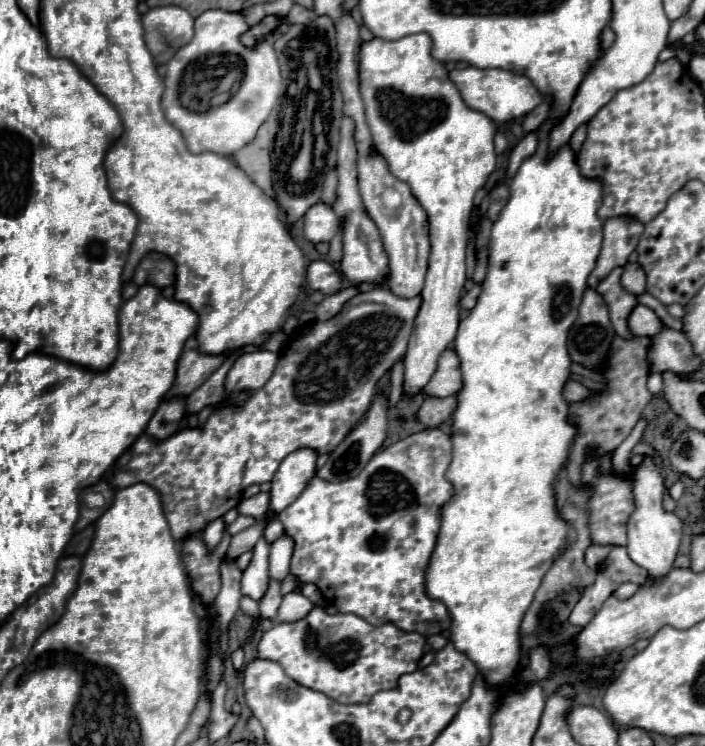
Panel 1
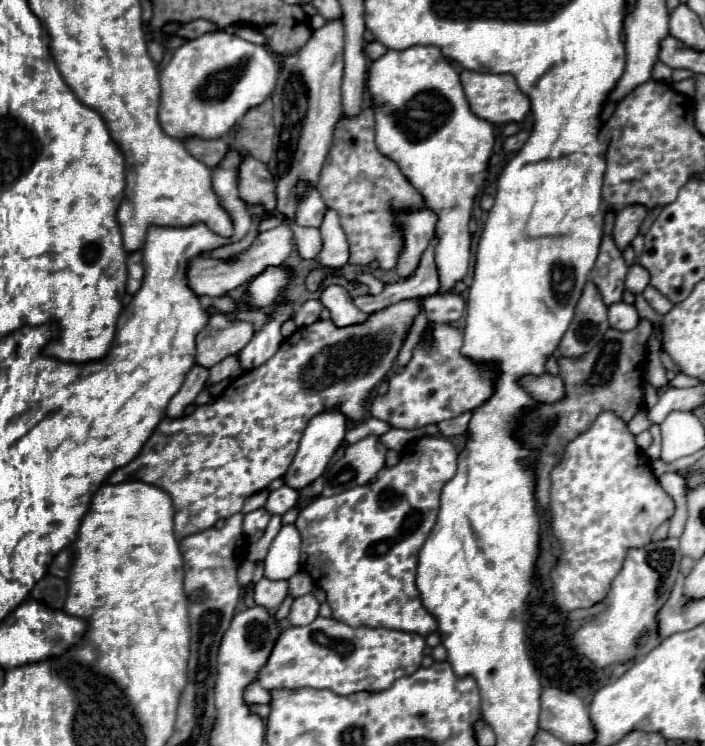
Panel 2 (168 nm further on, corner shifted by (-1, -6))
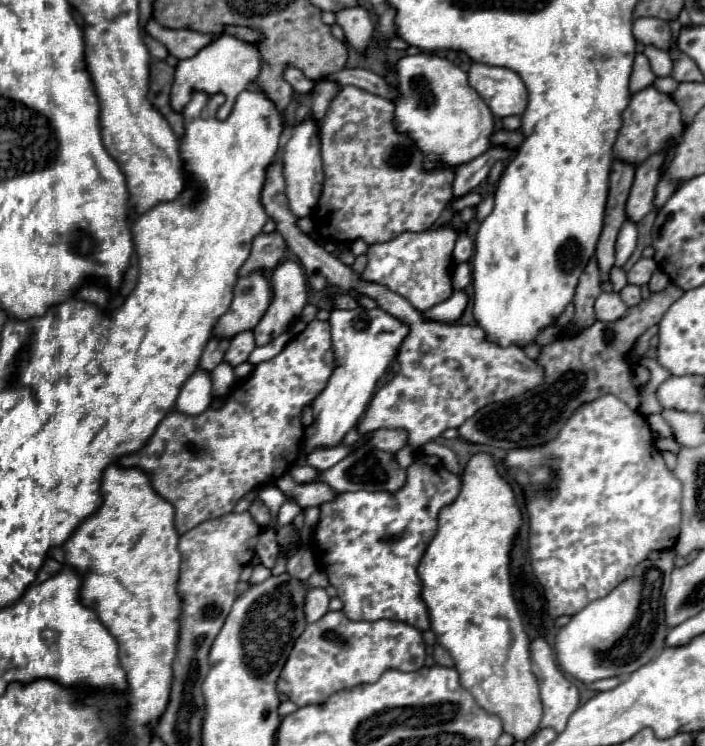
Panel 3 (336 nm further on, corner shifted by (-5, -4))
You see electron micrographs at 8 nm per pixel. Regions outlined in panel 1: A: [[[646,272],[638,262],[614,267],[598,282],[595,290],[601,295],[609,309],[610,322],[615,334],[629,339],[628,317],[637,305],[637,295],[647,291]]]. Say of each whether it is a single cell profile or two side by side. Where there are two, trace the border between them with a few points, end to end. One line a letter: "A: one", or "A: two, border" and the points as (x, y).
A: two, border (624, 266), (620, 276), (621, 286), (627, 292), (631, 292), (636, 296)

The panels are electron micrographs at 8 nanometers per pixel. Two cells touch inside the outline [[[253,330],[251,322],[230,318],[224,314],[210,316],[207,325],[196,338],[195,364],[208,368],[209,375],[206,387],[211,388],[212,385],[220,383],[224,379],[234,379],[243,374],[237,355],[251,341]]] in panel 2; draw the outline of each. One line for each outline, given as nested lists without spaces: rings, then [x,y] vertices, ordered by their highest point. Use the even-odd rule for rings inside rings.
[[[224,314],[210,316],[196,338],[195,364],[211,368],[227,357],[238,355],[251,341],[253,330],[251,322]]]
[[[237,355],[223,359],[223,361],[217,363],[217,365],[208,368],[208,371],[209,375],[206,381],[206,387],[210,388],[212,385],[215,385],[215,383],[220,383],[224,379],[234,379],[243,374]]]

